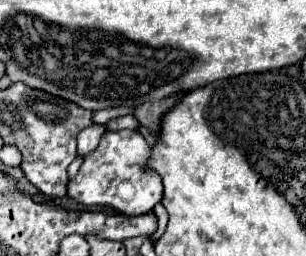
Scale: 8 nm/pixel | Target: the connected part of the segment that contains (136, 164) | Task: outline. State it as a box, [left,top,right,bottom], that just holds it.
[67,132,163,216]

